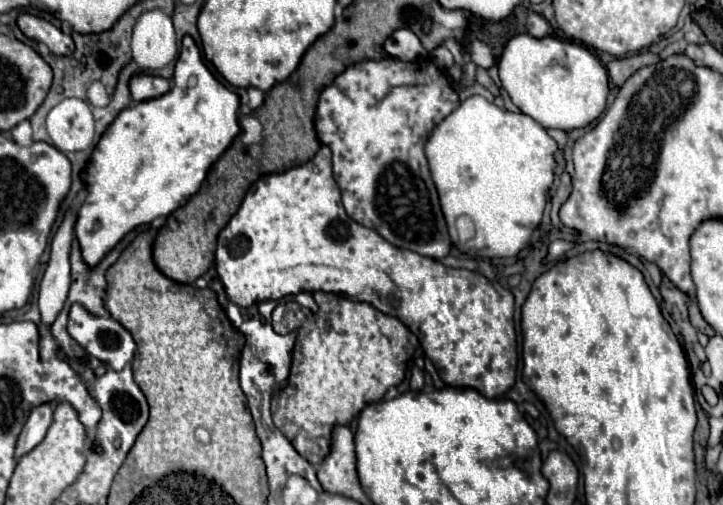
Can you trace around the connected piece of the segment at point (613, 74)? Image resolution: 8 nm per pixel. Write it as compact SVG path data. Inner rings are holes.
M640 52L640 54L636 54L636 56L616 58L616 60L612 60L610 64L606 64L612 82L614 82L616 86L622 86L628 76L632 76L638 68L644 66L644 62L646 62L646 64L656 64L656 62L660 62L660 58L658 58L656 54L650 54L650 52L648 52L648 56L644 56L644 52Z

